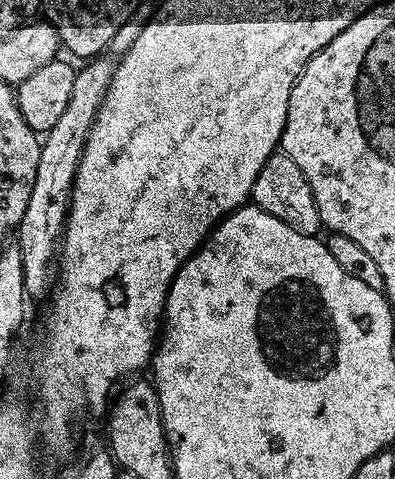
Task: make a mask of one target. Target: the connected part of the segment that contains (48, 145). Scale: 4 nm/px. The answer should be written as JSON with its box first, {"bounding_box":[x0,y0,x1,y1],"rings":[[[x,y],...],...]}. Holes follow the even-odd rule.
{"bounding_box":[16,55,115,298],"rings":[[[99,55],[87,60],[83,69],[74,74],[72,99],[64,107],[56,127],[52,127],[41,138],[40,163],[36,167],[36,183],[32,183],[32,195],[28,195],[28,207],[24,219],[16,230],[16,244],[23,256],[24,287],[27,298],[45,298],[52,285],[52,266],[60,249],[60,238],[66,224],[66,214],[70,207],[70,192],[74,190],[74,176],[90,134],[90,128],[98,114],[100,103],[110,86],[115,62],[105,61]],[[47,288],[47,289],[46,289]],[[46,293],[46,294],[45,294]]]}

